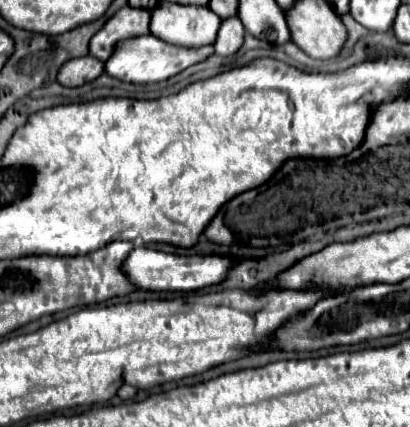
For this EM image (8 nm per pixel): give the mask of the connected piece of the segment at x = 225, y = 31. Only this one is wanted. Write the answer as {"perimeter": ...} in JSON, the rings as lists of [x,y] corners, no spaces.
{"perimeter":[[[229,17],[221,23],[217,41],[215,41],[215,53],[221,57],[229,57],[241,49],[245,41],[245,27],[241,25],[239,17]]]}

